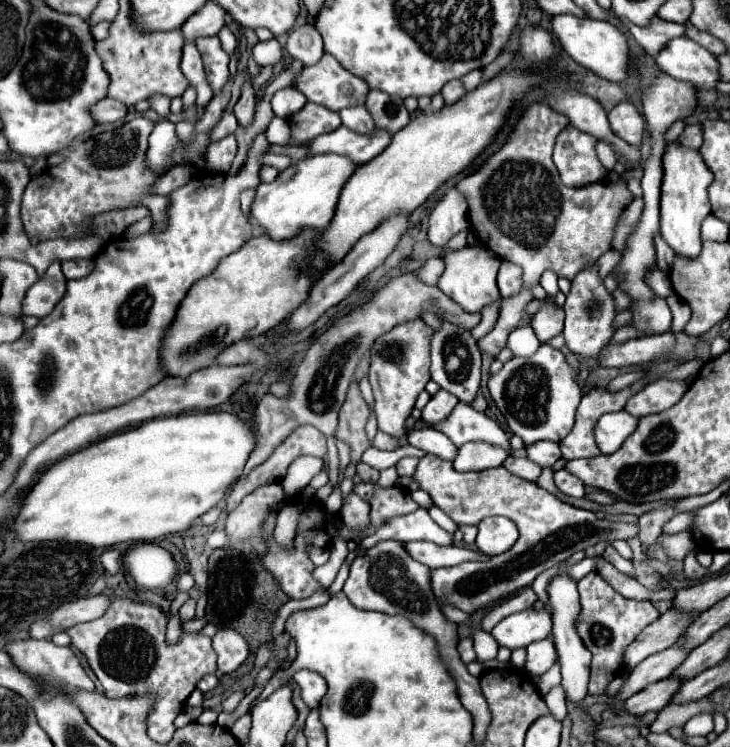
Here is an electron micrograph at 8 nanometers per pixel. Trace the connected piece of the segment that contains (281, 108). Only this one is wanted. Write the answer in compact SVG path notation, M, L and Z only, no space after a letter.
M286 87L286 89L280 89L274 93L272 97L272 109L278 117L282 119L288 119L292 117L294 113L298 113L298 109L302 109L302 105L306 105L308 99L294 87Z

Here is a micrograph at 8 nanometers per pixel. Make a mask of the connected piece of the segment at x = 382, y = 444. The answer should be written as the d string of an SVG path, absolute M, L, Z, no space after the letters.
M378 431L372 441L373 447L384 451L394 450L396 447L400 447L400 445L406 445L406 439L404 439L404 441L396 441L394 437L391 437L382 431Z

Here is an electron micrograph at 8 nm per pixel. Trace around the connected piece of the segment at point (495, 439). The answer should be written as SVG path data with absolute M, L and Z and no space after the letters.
M458 403L452 415L444 423L434 425L434 429L446 433L458 447L468 441L488 441L510 452L511 446L506 432L502 431L490 417L474 411L466 403Z

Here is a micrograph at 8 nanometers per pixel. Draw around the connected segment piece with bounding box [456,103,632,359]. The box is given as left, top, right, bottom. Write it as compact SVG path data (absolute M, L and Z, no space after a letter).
M536 103L536 105L528 107L524 111L520 123L516 125L516 129L512 131L510 139L506 141L506 145L496 155L492 155L476 173L464 177L456 185L468 201L468 217L470 217L472 229L476 231L478 241L484 247L492 249L500 259L512 261L522 267L522 281L524 281L522 291L516 293L514 297L502 299L498 321L496 321L494 329L478 341L480 351L490 355L492 359L506 347L506 339L516 327L530 325L532 315L526 313L526 305L534 299L532 287L536 287L540 283L540 275L546 269L552 269L560 277L574 279L582 269L588 269L590 265L594 265L598 261L598 257L610 249L614 225L616 225L618 217L622 215L622 211L626 209L626 205L632 201L632 195L622 179L610 181L610 183L600 181L600 183L586 185L582 189L570 189L560 181L558 169L552 161L552 149L554 149L558 133L568 123L570 121L566 115L562 115L562 113L558 115L558 111L550 109L544 103Z

